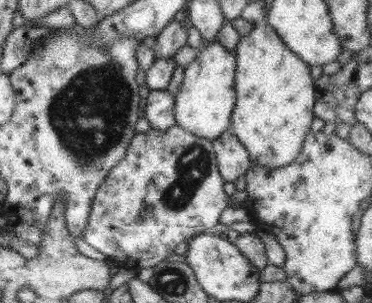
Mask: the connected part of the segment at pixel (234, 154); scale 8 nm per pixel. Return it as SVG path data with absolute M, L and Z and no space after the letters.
M224 132L218 139L212 140L217 157L219 174L225 181L235 181L245 175L251 166L250 156L243 143L233 136L233 133Z

